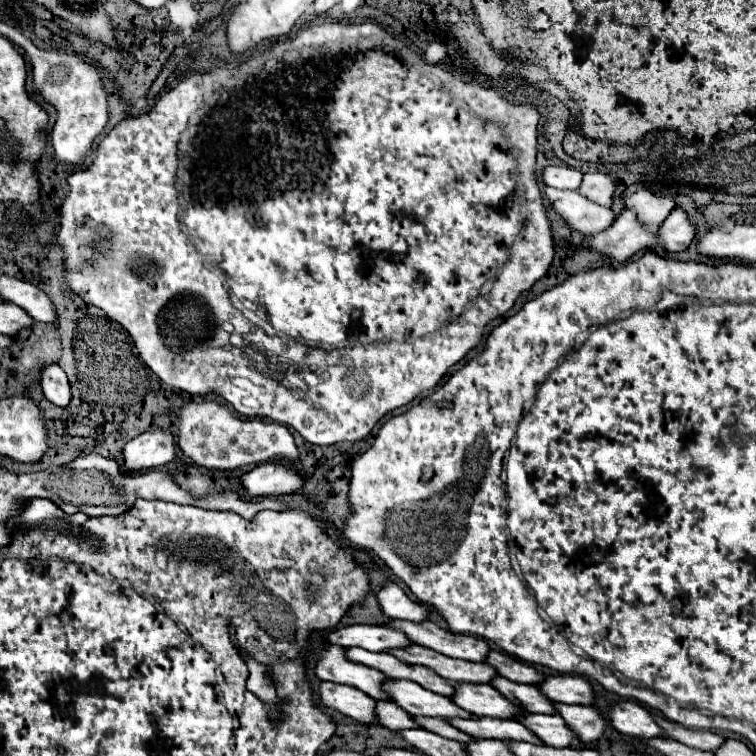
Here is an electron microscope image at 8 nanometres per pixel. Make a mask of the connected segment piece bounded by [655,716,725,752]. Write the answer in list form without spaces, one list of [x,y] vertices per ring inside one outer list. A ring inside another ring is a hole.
[[[655,716],[655,720],[657,720],[657,724],[661,724],[661,728],[667,732],[669,738],[673,738],[685,746],[693,746],[693,748],[699,748],[705,752],[715,752],[725,742],[725,738],[721,734],[715,734],[711,730],[691,730],[691,728],[671,722],[663,716]]]

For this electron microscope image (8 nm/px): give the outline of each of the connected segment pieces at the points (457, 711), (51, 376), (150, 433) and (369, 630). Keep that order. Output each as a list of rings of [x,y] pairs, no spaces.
[[[391,680],[385,682],[385,690],[389,692],[391,700],[407,710],[411,716],[437,716],[445,720],[453,718],[475,718],[471,712],[465,712],[455,702],[441,694],[433,694],[409,680]]]
[[[51,364],[41,372],[41,388],[45,392],[45,398],[57,406],[67,406],[71,402],[69,380],[63,368],[57,364]]]
[[[155,428],[139,434],[123,448],[125,470],[149,470],[169,464],[175,458],[175,442],[169,428]]]
[[[363,624],[333,630],[329,632],[327,638],[331,644],[339,644],[343,648],[359,646],[369,652],[387,652],[395,648],[407,648],[413,644],[401,630],[387,628],[387,626],[383,628],[381,626],[363,626]]]

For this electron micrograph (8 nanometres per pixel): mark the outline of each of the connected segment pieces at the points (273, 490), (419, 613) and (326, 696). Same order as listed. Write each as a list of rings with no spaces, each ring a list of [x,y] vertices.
[[[267,462],[255,466],[241,478],[241,486],[247,496],[281,496],[293,494],[303,488],[303,476],[279,462]]]
[[[387,584],[385,588],[381,588],[377,598],[383,614],[387,614],[389,618],[409,620],[417,624],[429,620],[429,610],[423,604],[411,600],[397,584]]]
[[[321,682],[319,696],[327,708],[339,710],[341,714],[355,718],[363,724],[379,724],[375,712],[375,700],[353,686]]]

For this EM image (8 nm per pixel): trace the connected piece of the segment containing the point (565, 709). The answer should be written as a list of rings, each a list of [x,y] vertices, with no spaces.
[[[555,704],[555,708],[563,716],[563,720],[567,720],[569,728],[583,742],[593,742],[603,736],[607,722],[597,708],[593,708],[593,706],[567,706],[567,704]]]

